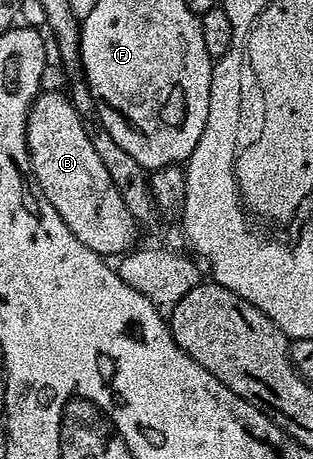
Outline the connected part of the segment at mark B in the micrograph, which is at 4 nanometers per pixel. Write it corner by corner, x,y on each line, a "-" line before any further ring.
43,91
35,98
26,119
26,145
30,151
30,171
34,183
44,198
52,202
56,214
64,218
64,226
68,226
68,230
72,230
72,234
76,234
76,238
88,246
88,250
104,258
118,258
135,247
134,216
128,206
124,206
124,198
120,198
116,186
112,186
112,178
108,178
108,170
104,167
104,162
100,162
100,157
84,130
84,120
67,95

